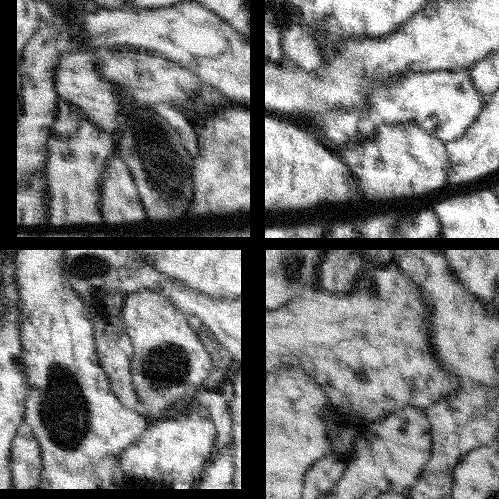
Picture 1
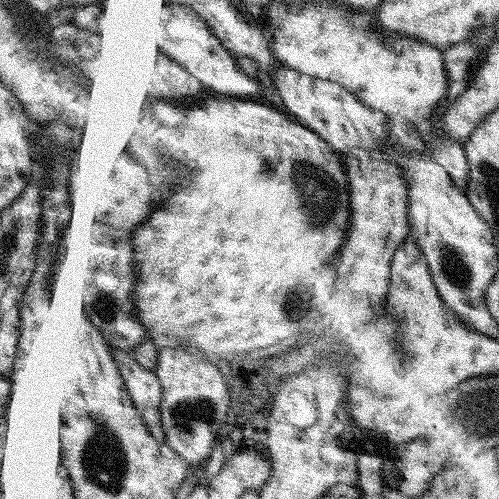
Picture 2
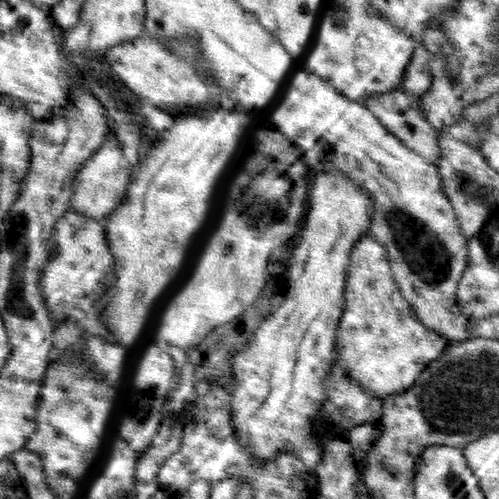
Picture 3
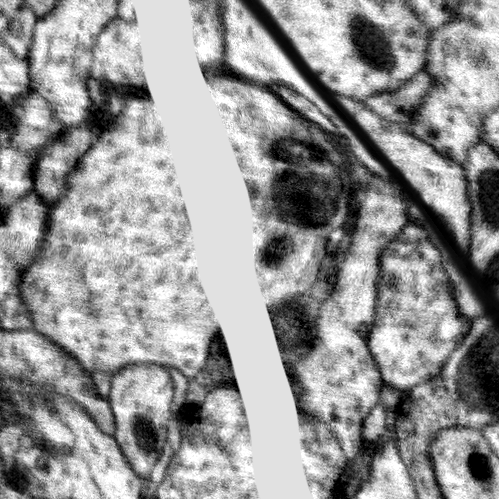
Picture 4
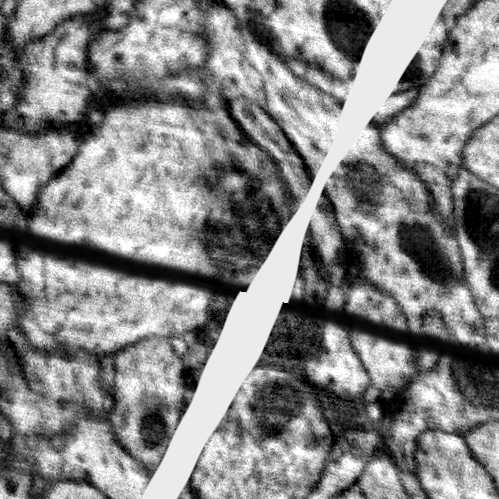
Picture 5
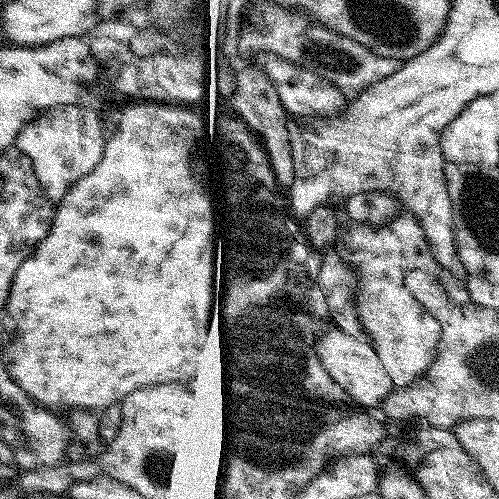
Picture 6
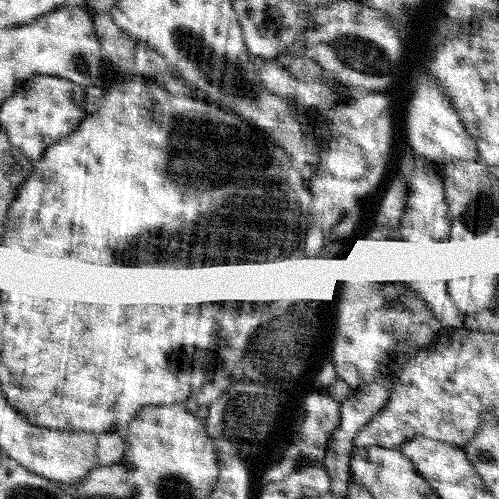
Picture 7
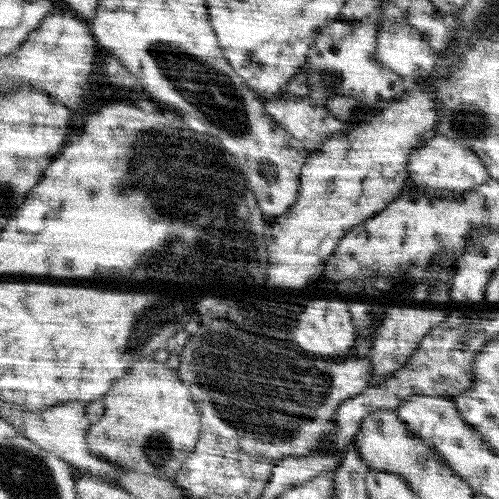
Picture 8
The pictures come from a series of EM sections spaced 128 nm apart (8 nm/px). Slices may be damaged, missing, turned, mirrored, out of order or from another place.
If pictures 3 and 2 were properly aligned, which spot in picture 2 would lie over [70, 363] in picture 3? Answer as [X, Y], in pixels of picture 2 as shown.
[74, 364]

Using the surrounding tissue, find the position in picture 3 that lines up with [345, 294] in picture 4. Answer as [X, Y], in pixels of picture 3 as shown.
[295, 302]

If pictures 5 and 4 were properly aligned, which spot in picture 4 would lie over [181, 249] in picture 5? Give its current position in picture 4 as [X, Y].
[182, 237]

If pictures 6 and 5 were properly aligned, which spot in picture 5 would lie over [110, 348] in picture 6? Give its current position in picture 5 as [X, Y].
[98, 305]

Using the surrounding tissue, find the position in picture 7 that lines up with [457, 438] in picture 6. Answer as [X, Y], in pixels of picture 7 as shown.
[421, 463]

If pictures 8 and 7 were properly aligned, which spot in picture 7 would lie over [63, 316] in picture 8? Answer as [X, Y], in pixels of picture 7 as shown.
[75, 351]

